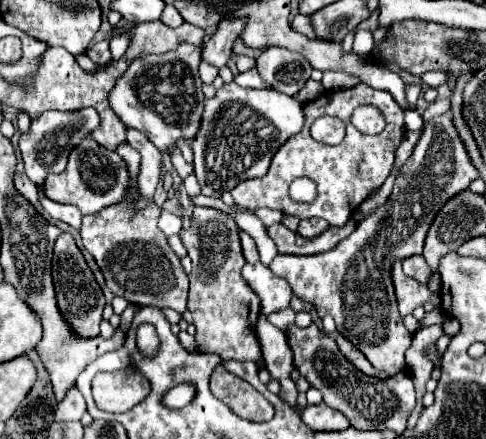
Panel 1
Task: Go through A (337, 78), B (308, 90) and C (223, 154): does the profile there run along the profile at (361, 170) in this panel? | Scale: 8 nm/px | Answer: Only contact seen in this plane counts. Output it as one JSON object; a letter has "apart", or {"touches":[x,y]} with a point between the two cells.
{"A":{"touches":[342,89]},"B":{"touches":[314,98]},"C":{"touches":[275,153]}}

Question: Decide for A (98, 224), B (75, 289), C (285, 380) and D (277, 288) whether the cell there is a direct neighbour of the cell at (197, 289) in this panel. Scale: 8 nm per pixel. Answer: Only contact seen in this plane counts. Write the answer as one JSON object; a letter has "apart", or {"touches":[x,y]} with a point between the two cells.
{"A":{"touches":[188,291]},"B":"apart","C":{"touches":[257,335]},"D":{"touches":[250,287]}}

